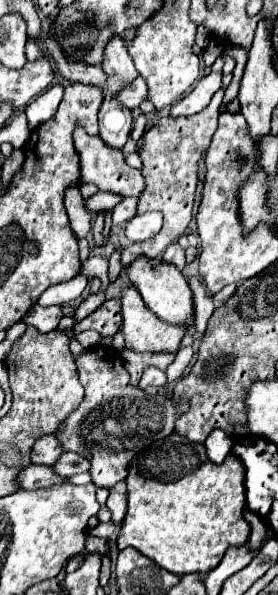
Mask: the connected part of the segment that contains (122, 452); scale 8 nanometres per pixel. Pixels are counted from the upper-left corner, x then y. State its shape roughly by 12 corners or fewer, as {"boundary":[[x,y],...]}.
{"boundary":[[110,346],[76,358],[86,396],[54,434],[112,488],[186,400],[134,388]]}

